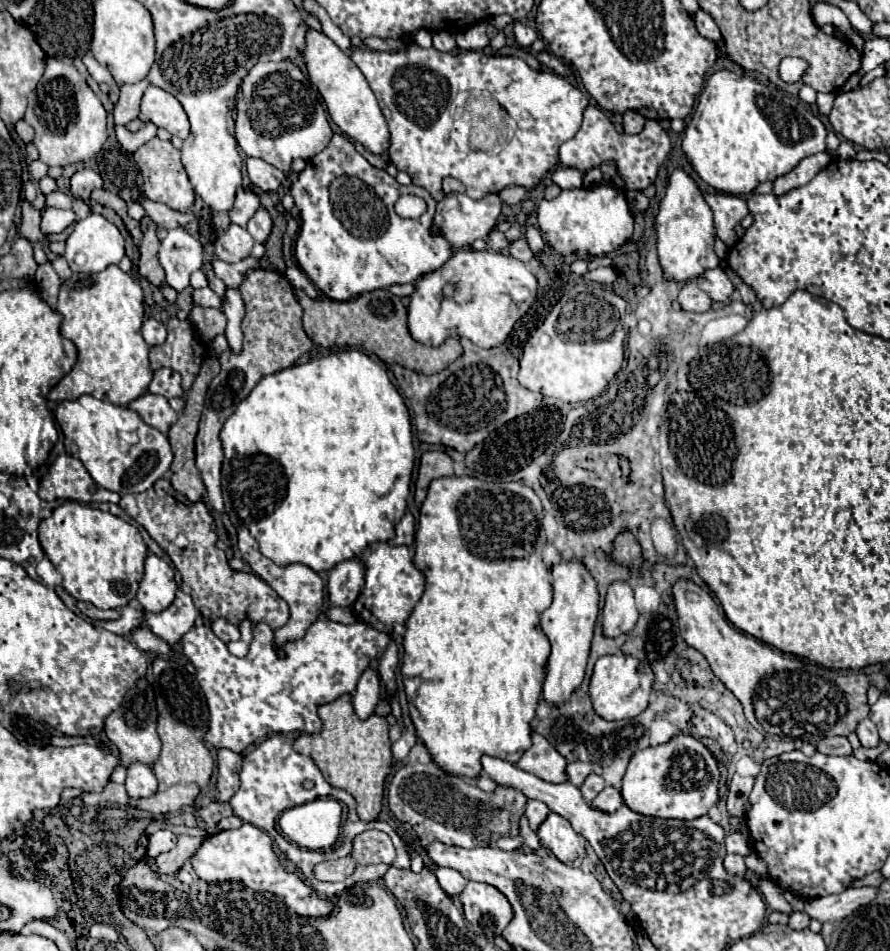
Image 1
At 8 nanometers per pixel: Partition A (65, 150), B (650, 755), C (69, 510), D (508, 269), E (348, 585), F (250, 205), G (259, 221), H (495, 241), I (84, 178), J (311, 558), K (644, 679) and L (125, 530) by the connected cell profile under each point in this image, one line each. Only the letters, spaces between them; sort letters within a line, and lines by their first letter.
A
B
C L
D
E
F
G
H
I
J
K

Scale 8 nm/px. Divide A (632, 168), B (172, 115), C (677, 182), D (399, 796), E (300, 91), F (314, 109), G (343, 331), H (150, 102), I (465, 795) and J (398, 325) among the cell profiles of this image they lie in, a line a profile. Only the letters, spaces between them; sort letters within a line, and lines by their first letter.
A
B H
C
D I
E F
G J

